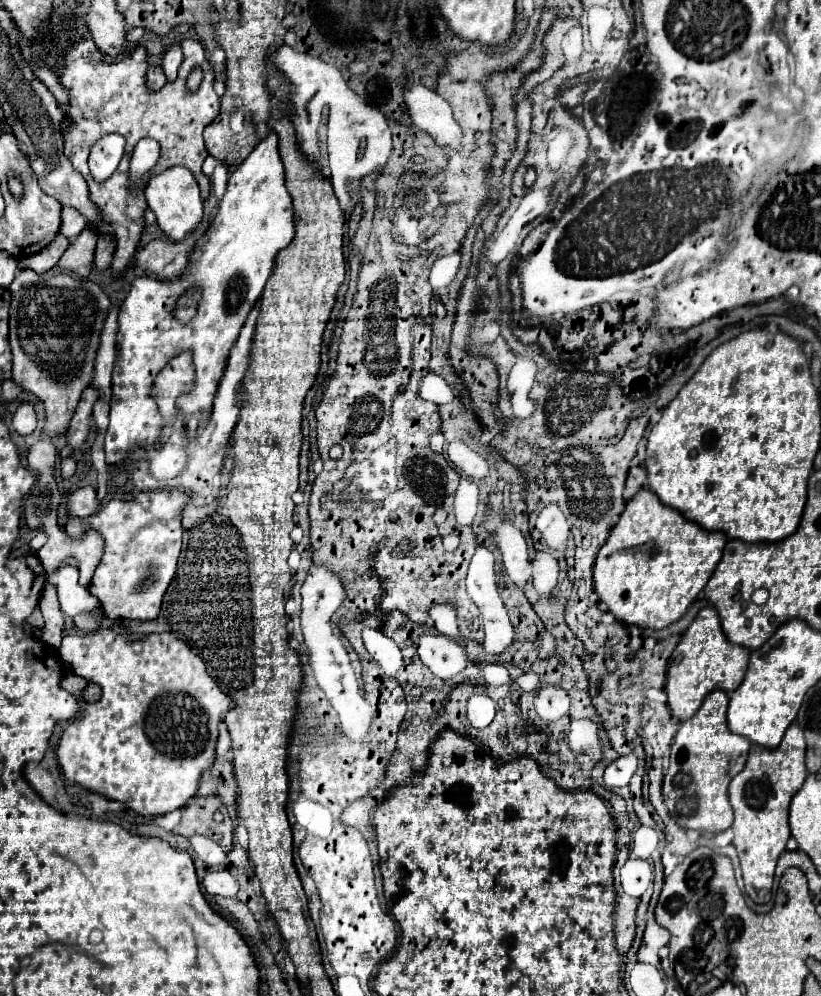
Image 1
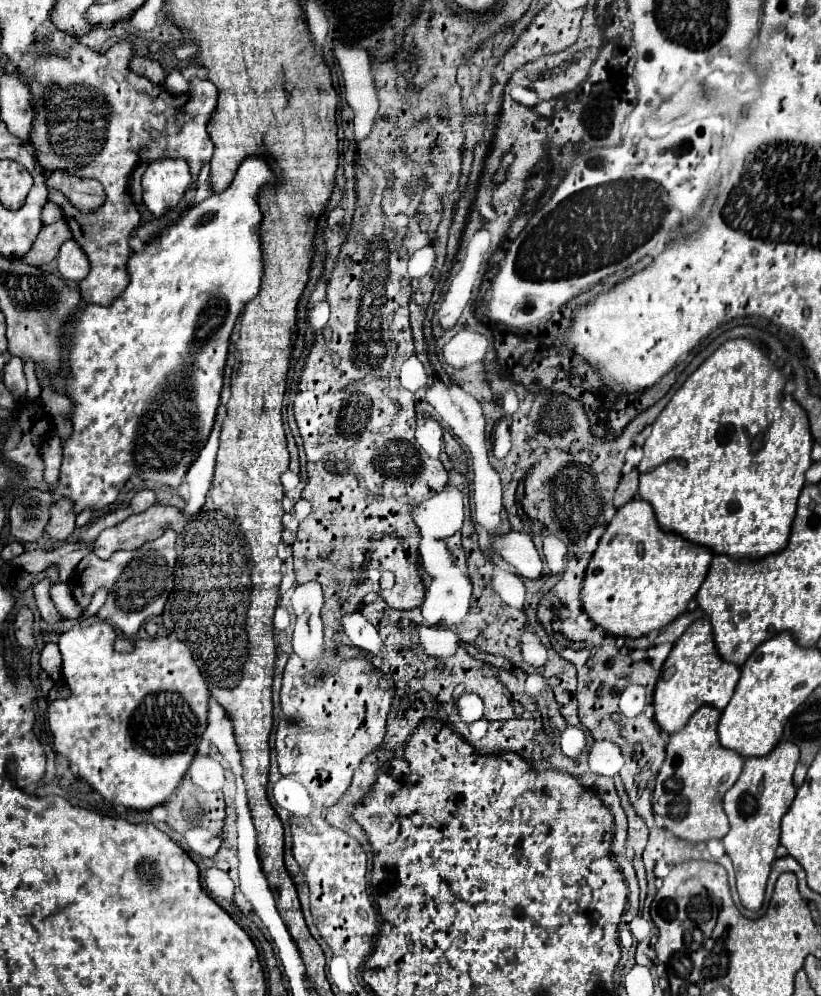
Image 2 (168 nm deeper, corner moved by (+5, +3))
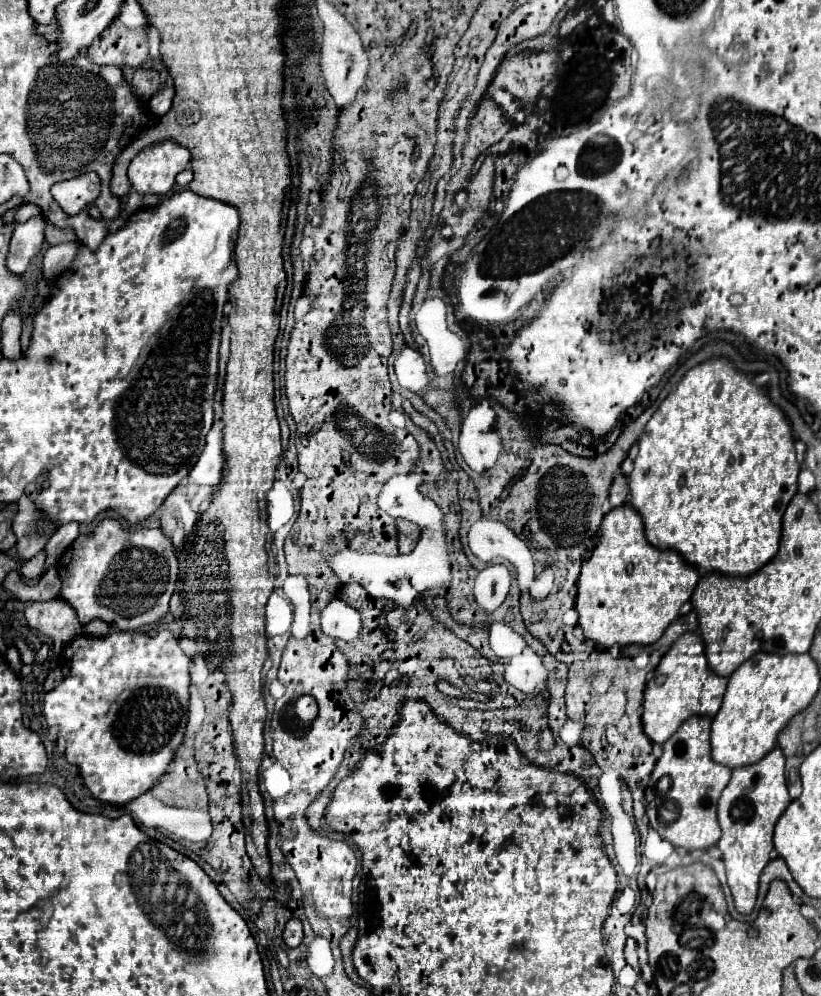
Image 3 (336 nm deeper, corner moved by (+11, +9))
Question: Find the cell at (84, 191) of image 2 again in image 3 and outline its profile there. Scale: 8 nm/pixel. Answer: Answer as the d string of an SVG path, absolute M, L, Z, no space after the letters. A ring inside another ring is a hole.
M87 172L83 176L77 176L73 180L59 182L51 188L53 198L59 202L59 206L67 214L79 214L85 206L93 204L93 198L101 192L101 180L97 174Z

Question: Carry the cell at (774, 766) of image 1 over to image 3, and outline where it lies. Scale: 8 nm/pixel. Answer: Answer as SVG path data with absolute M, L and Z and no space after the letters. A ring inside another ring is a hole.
M779 746L759 762L735 768L729 784L721 792L717 818L723 834L717 846L723 852L727 882L735 900L735 908L741 914L749 914L755 906L761 870L771 860L769 854L773 850L773 826L789 802L791 796L785 782L785 756Z

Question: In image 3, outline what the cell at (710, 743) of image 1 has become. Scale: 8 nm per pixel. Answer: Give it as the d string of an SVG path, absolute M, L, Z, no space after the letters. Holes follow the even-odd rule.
M695 714L687 718L679 730L663 744L663 754L651 772L645 788L645 810L649 824L673 846L685 850L709 848L719 842L721 828L717 822L717 800L731 778L731 770L711 758L709 744L711 718Z

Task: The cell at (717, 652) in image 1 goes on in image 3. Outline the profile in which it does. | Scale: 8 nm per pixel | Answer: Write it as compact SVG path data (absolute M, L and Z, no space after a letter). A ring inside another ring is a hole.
M697 632L681 634L663 654L653 678L647 682L643 700L643 730L651 742L663 744L693 714L715 716L727 688L727 678L715 674L705 658L705 644Z

